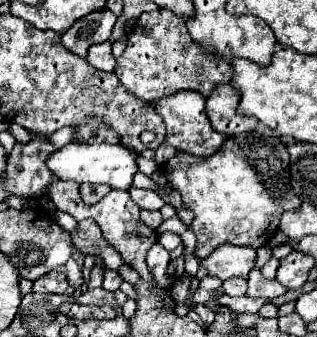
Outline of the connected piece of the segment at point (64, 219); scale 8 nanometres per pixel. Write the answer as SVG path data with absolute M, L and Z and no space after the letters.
M56 211L56 222L65 230L71 232L77 228L77 221L68 213Z

